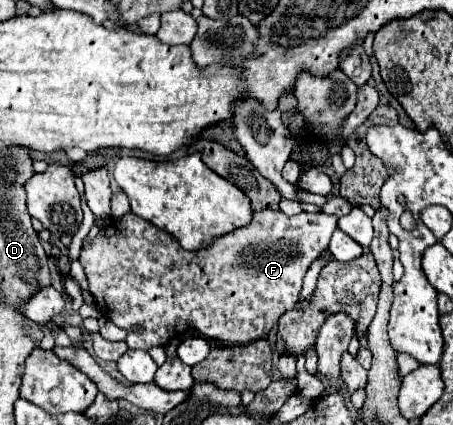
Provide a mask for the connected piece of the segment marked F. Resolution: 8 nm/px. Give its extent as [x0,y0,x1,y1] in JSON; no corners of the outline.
[79,211,337,351]

